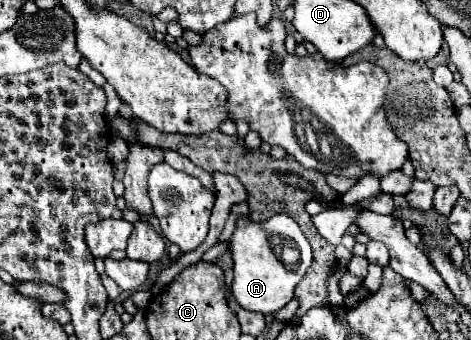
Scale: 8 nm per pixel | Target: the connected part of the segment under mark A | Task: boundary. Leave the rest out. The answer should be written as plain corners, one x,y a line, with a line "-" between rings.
274,215
264,223
252,223
240,217
230,239
234,259
232,295
240,307
258,313
276,313
292,297
298,281
312,263
312,249
298,223
288,215

